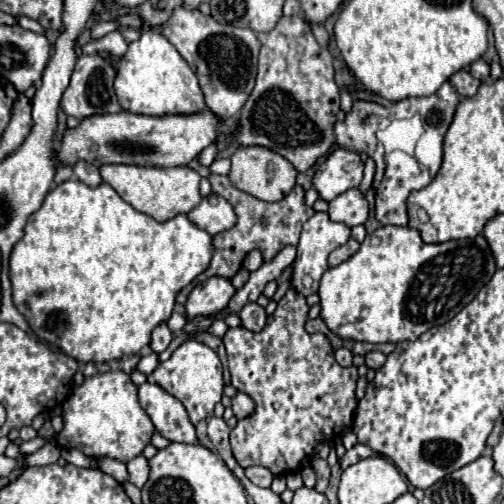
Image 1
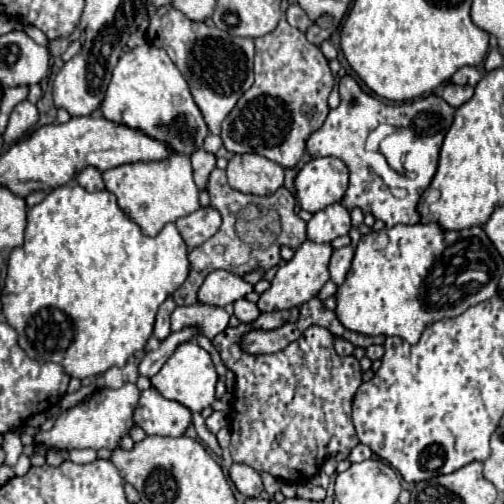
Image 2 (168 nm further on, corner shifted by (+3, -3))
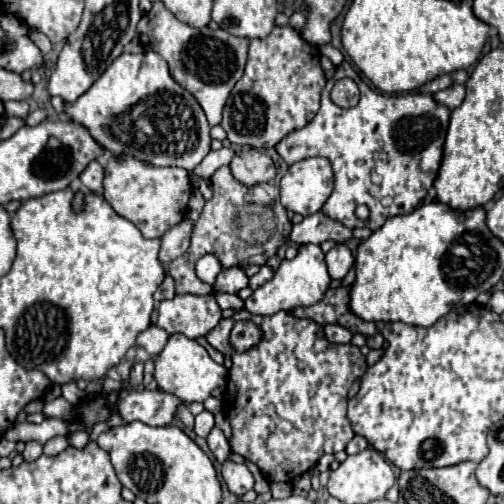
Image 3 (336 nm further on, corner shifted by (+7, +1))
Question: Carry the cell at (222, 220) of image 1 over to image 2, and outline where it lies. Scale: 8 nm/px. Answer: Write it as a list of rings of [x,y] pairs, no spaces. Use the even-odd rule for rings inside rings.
[[[199,208],[197,212],[181,218],[175,222],[181,238],[185,240],[187,250],[193,250],[207,242],[221,226],[221,216],[217,210],[209,208]]]

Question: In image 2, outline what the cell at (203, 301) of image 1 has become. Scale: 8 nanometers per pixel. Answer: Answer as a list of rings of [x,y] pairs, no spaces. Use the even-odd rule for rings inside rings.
[[[215,270],[205,278],[203,286],[197,292],[197,298],[203,304],[227,306],[239,298],[245,298],[245,294],[249,292],[253,292],[253,286],[241,276],[229,270]]]

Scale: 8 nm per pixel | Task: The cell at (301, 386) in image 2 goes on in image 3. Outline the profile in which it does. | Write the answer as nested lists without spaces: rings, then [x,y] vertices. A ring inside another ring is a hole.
[[[245,310],[237,312],[229,320],[221,320],[207,336],[207,342],[225,356],[231,356],[233,366],[229,370],[229,384],[225,394],[225,414],[229,418],[233,436],[231,452],[245,456],[249,462],[257,464],[259,470],[269,476],[273,482],[291,482],[297,476],[315,468],[317,460],[323,454],[335,454],[345,450],[347,442],[355,436],[351,422],[347,418],[347,392],[357,376],[363,376],[367,370],[365,356],[353,344],[329,344],[325,340],[323,328],[313,320],[295,318],[289,312],[277,312],[273,316],[253,316]],[[235,320],[253,320],[263,330],[263,340],[257,348],[251,348],[245,354],[237,354],[229,346],[229,334]]]

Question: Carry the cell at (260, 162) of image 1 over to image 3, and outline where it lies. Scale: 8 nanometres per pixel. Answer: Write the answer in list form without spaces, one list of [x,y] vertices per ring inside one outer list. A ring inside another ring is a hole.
[[[241,148],[235,152],[231,164],[231,174],[245,186],[257,186],[263,182],[271,182],[275,178],[275,164],[273,160],[255,148]]]

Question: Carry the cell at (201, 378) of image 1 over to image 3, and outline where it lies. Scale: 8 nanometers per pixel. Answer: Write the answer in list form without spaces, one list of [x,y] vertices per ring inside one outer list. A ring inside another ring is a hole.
[[[173,334],[163,348],[163,352],[155,358],[155,380],[163,392],[175,394],[181,402],[205,402],[211,396],[211,390],[225,384],[227,368],[215,364],[207,350],[197,342],[183,334]]]

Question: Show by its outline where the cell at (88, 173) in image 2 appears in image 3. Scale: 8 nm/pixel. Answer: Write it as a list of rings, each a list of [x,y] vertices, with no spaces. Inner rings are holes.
[[[91,162],[83,172],[81,172],[81,182],[83,186],[93,192],[93,194],[103,194],[103,166],[99,162]]]

